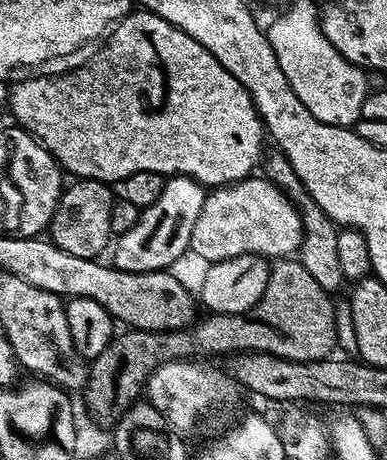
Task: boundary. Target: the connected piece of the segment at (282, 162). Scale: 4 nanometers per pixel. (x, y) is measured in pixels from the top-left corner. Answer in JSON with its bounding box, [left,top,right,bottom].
[264,151,345,292]

